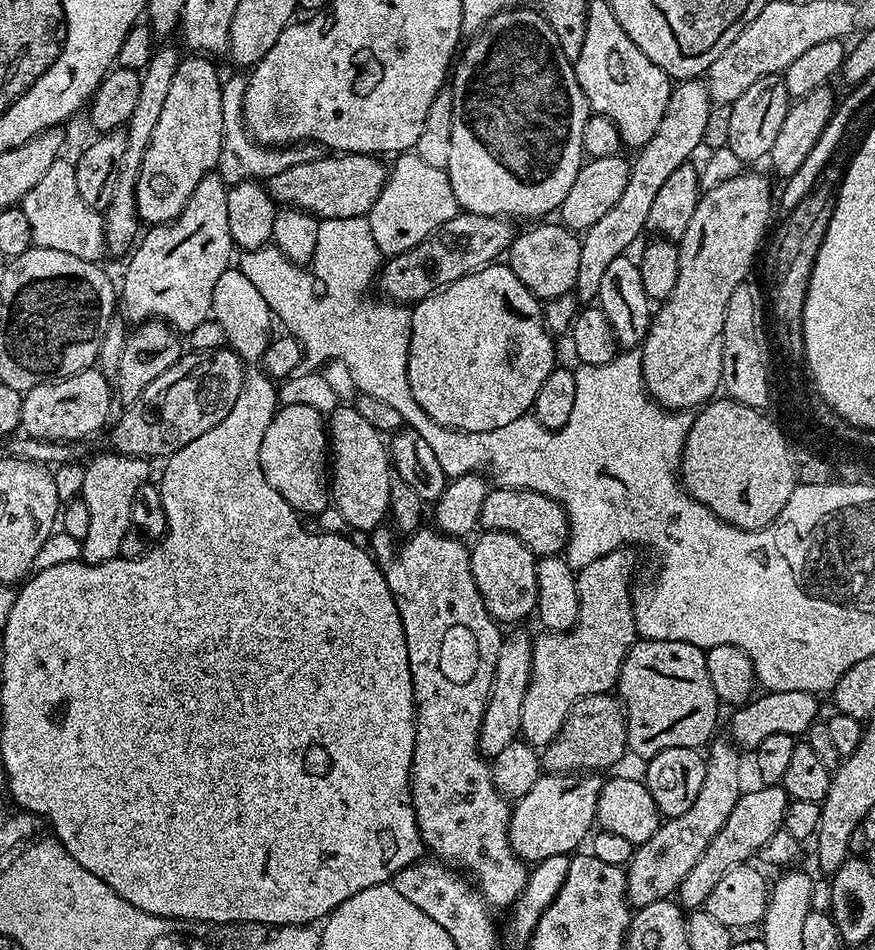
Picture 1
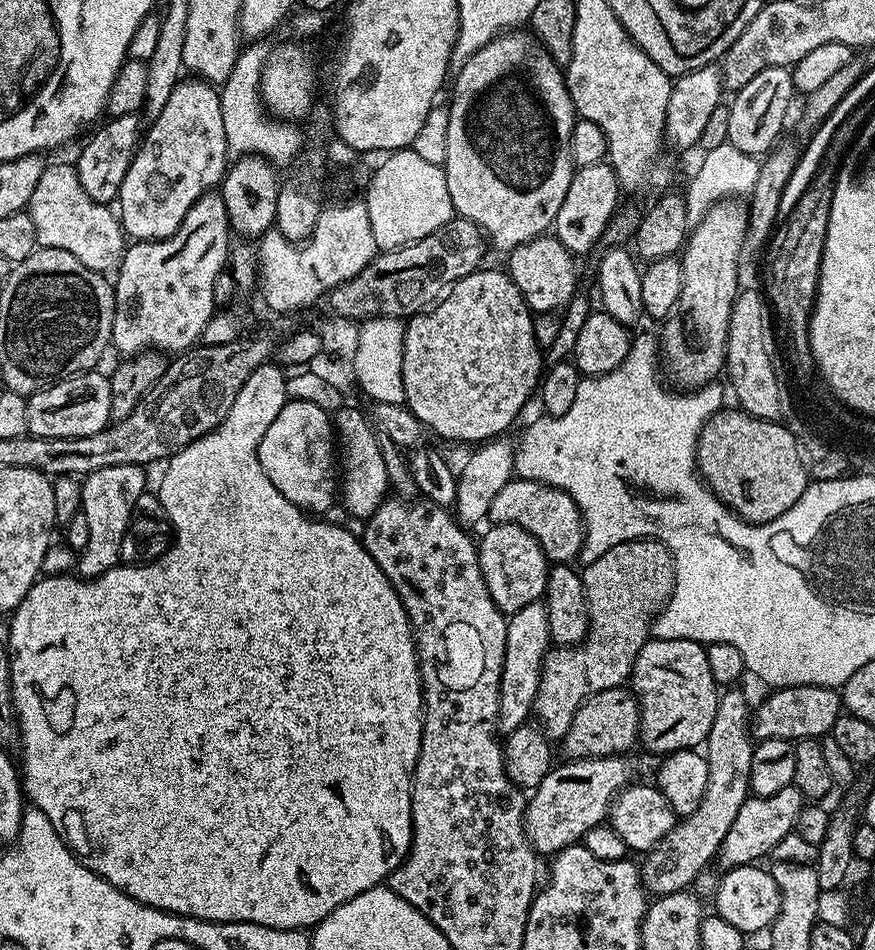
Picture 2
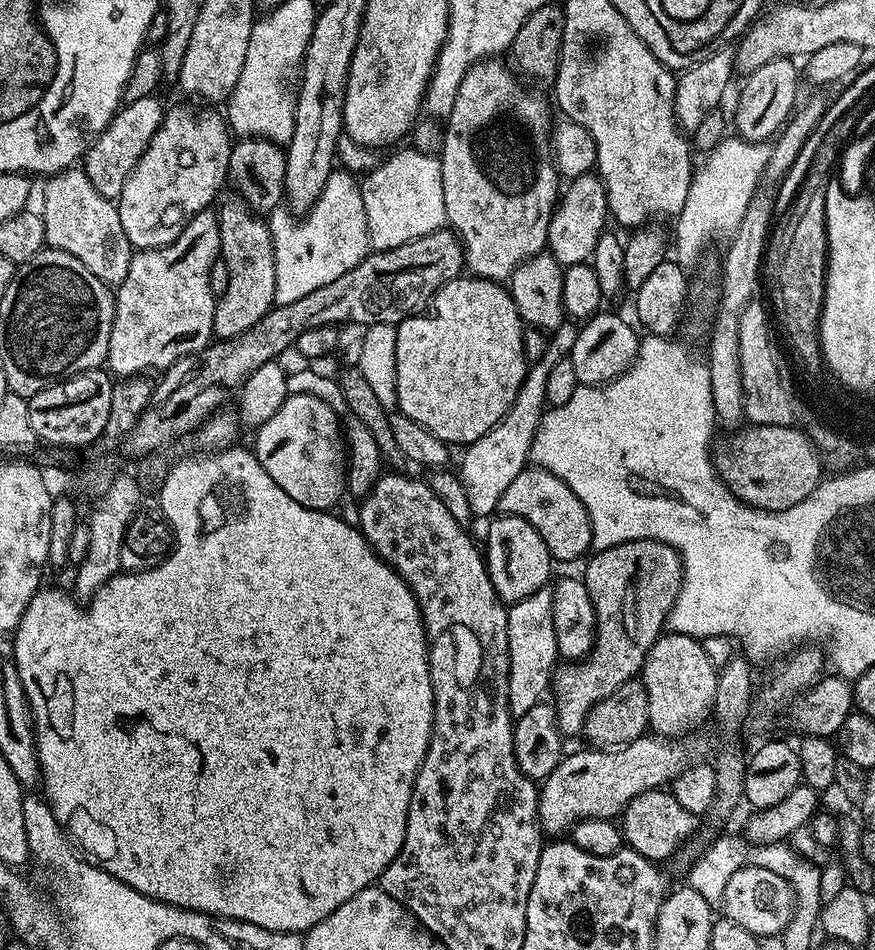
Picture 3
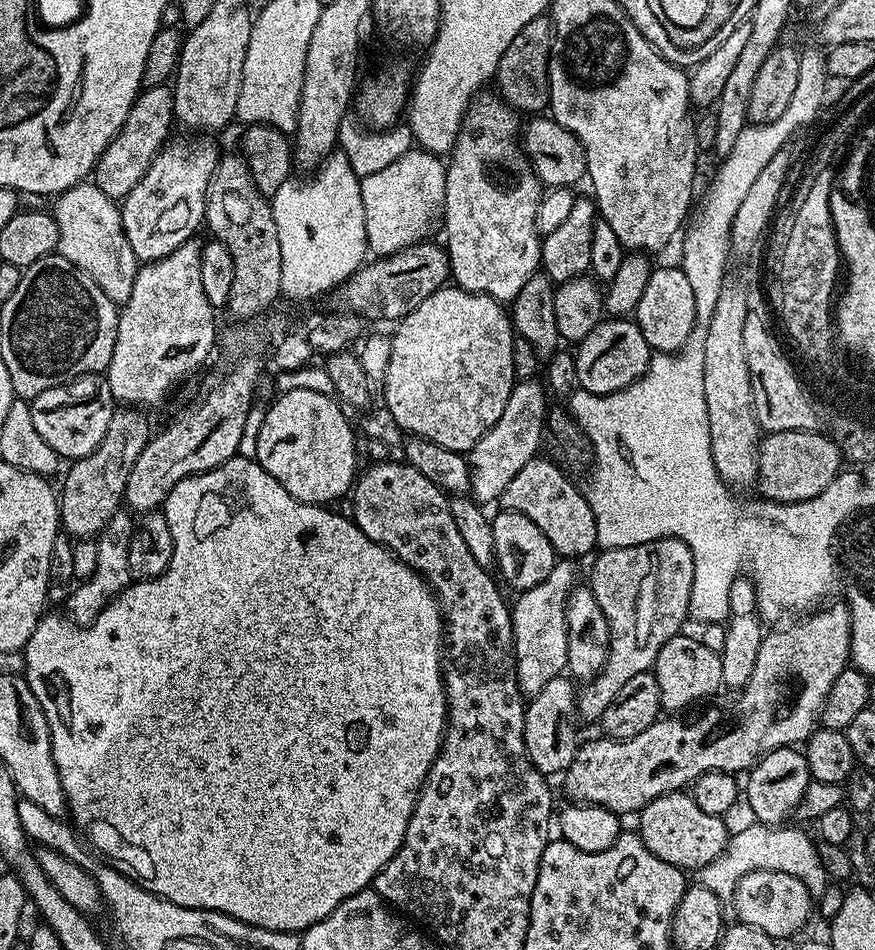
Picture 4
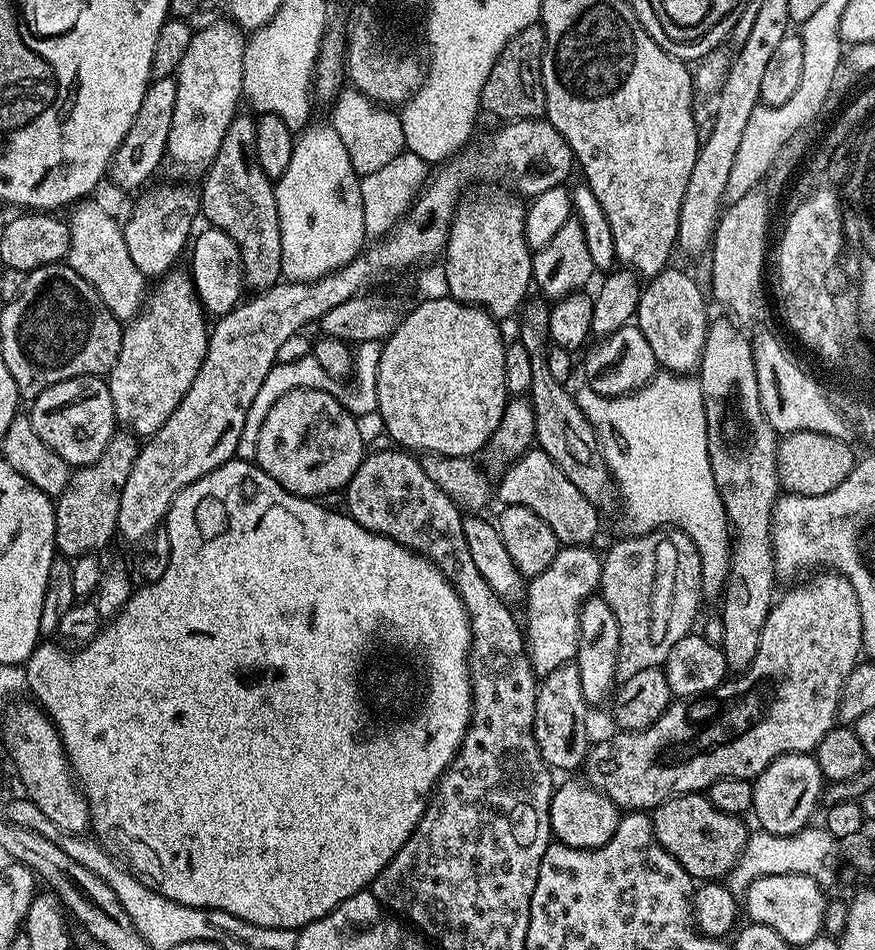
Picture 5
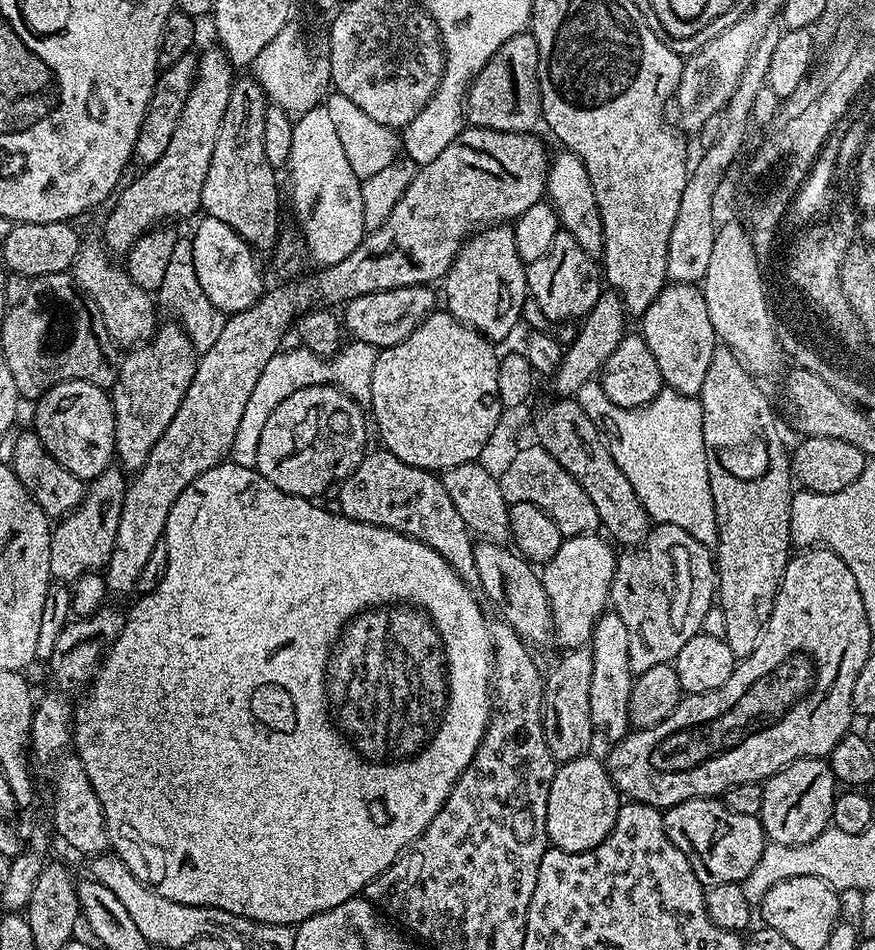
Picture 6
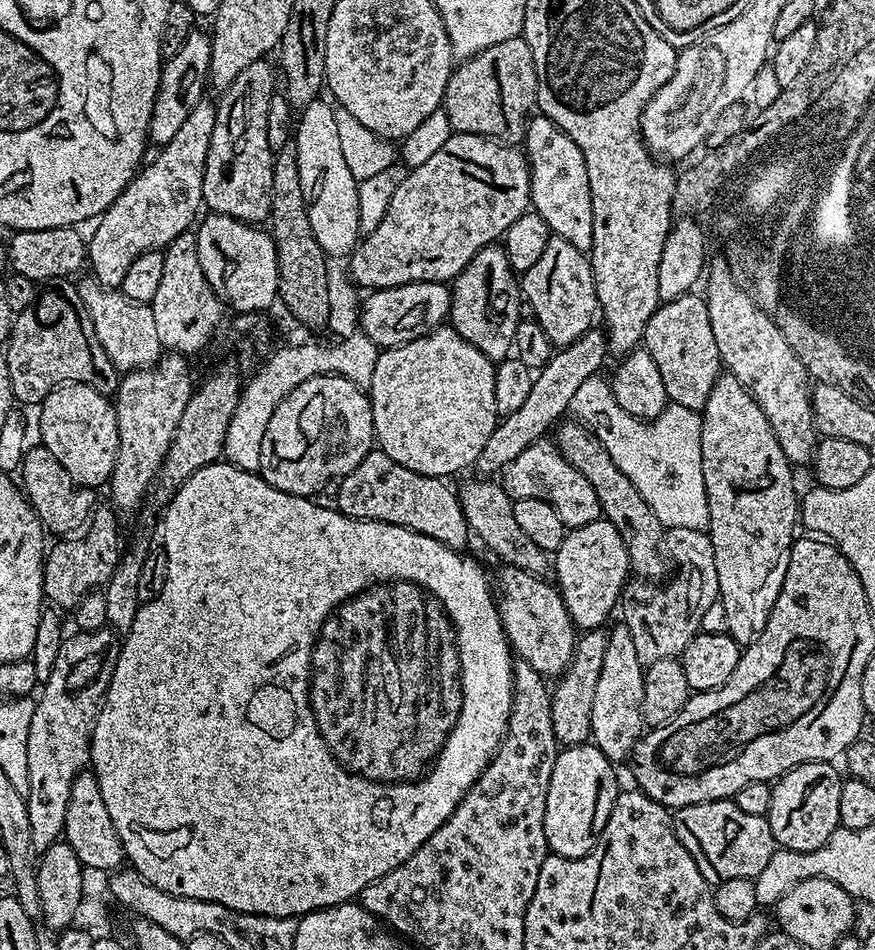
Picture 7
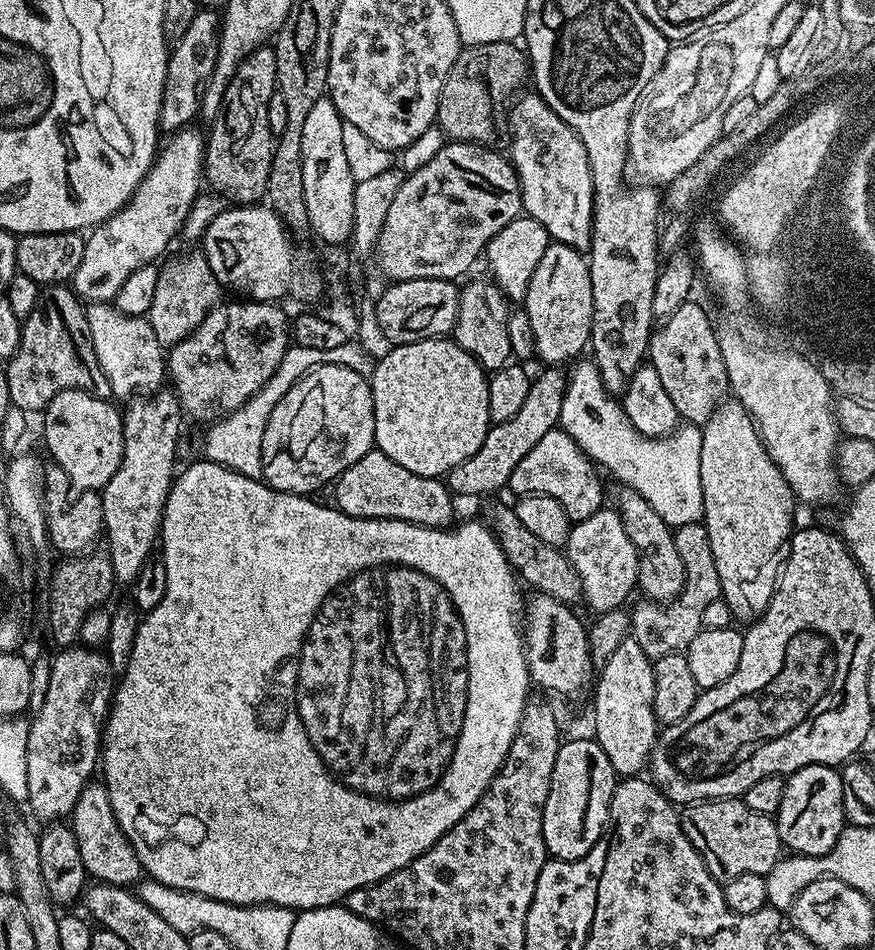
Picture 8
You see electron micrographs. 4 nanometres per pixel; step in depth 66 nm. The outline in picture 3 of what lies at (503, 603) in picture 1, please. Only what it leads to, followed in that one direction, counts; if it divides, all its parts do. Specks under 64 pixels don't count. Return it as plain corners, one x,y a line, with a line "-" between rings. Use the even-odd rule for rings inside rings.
503,514
497,515
492,522
488,528
488,552
486,548
490,582
505,605
511,606
522,598
530,598
530,594
542,590
553,579
554,561
546,542
542,542
542,534
538,534
530,522

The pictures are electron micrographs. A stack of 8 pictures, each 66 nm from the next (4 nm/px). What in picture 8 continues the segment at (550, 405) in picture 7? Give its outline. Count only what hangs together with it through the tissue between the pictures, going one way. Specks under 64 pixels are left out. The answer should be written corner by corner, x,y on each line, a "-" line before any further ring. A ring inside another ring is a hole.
548,366
543,369
544,373
533,379
530,386
530,394
526,394
526,403
522,410
510,418
505,424
493,424
488,429
482,446
466,462
454,466
454,470
448,472
446,483
453,495
459,496
484,496
507,487
510,475
513,474
514,466
534,450
534,445
550,430
557,427
562,414
562,398
568,385
568,376
559,367

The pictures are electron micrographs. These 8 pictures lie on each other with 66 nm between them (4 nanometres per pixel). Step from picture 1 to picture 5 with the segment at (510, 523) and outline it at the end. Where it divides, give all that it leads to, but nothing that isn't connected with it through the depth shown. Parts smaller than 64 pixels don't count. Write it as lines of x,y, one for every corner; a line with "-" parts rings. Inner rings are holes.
529,450
523,456
513,459
507,466
509,468
505,470
500,485
497,483
494,488
498,500
500,496
501,505
526,506
526,510
534,510
534,514
538,514
538,518
542,518
542,522
546,522
546,526
554,530
561,545
588,546
593,543
591,540
600,532
601,513
590,502
590,498
586,498
586,494
582,494
582,490
578,490
578,486
574,486
574,482
570,482
570,478
566,478
562,470
558,470
558,466
554,466
547,454
539,450

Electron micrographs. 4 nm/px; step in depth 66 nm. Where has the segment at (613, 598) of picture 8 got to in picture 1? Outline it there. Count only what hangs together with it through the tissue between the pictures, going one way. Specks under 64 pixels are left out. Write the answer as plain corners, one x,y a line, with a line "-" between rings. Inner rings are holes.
512,630
512,632
503,637
500,641
500,649
498,650
498,666
494,670
494,682
492,689
488,695
488,705
482,714
482,726
480,727
480,753
486,758
491,758
502,754
502,750
506,750
506,746
510,746
510,742
514,742
521,735
520,723
522,722
522,698
526,698
526,690
530,682
530,674
532,673
532,641
533,633
516,632
520,630

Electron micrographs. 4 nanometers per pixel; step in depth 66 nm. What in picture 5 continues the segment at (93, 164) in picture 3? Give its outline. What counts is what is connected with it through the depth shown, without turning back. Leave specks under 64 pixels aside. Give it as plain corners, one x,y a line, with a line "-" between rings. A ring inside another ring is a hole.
171,76
152,80
149,83
146,94
142,98
142,106
138,106
138,118
134,118
134,126
130,126
130,134
126,134
126,138
122,140
112,159
110,180
113,180
122,191
132,192
135,188
142,187
159,170
160,163
165,163
170,138
170,121
174,118
174,98
177,95
176,82

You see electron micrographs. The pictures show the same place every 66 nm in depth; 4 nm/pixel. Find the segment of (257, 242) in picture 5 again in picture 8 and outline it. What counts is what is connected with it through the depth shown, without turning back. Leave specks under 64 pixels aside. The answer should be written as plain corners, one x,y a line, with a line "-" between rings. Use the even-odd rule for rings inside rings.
265,46
254,50
238,66
234,78
226,86
226,94
222,98
220,113
211,121
204,145
204,174
203,179
212,183
211,191
219,194
225,201
236,206
252,206
265,199
270,178
270,158
274,147
274,137
268,121
270,98
277,92
276,87
276,50
275,47

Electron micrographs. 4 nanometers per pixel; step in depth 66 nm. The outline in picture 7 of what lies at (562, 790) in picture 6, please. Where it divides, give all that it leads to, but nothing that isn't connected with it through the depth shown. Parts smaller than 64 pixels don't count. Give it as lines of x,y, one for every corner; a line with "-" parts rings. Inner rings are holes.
591,742
570,744
561,747
556,753
554,770
550,774
550,786
546,794
546,814
544,815
544,833
549,849
557,856
565,856
573,860
582,858
596,845
610,814
614,810
614,802
618,795
616,788
616,772
613,761
602,754

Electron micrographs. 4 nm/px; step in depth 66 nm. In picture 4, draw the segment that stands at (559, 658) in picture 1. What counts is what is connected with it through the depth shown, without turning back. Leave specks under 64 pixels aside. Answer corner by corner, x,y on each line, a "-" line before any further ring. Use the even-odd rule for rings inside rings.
672,536
638,546
605,548
596,558
592,564
590,587
606,614
612,637
602,670
576,694
579,719
592,722
599,721
614,698
618,698
618,690
622,690
634,674
647,672
655,665
670,635
668,620
676,627
673,629
683,629
680,627
689,619
690,590
694,586
694,558
690,546

